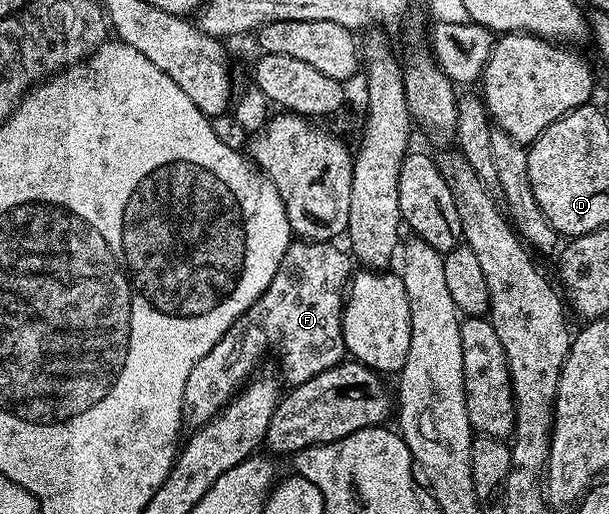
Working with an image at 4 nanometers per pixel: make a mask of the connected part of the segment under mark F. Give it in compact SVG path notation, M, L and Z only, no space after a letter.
M291 242L282 256L282 264L278 264L278 272L274 272L274 280L270 280L270 288L266 288L266 292L258 296L255 304L225 332L222 340L218 340L218 344L214 344L214 348L210 348L210 352L206 352L206 356L202 356L202 360L198 360L198 364L194 364L194 369L190 371L182 400L184 422L187 425L192 425L192 428L205 426L213 416L219 414L227 406L228 401L235 398L245 383L257 373L256 365L263 360L264 353L271 346L276 346L277 352L280 353L280 366L284 369L282 378L289 387L302 384L306 380L314 380L318 372L326 372L345 361L342 312L346 287L354 273L354 262L345 251L344 254L332 242Z

